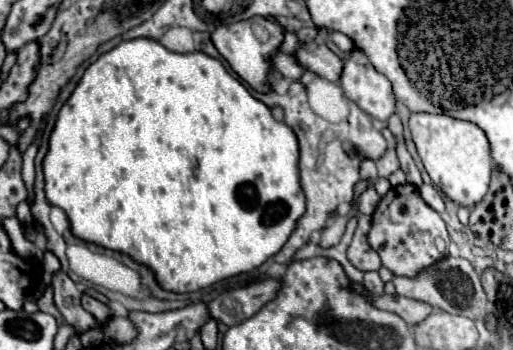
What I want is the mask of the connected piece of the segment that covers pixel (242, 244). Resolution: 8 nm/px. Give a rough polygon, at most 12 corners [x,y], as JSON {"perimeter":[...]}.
{"perimeter":[[121,42],[43,158],[163,290],[251,272],[299,146],[219,60]]}

